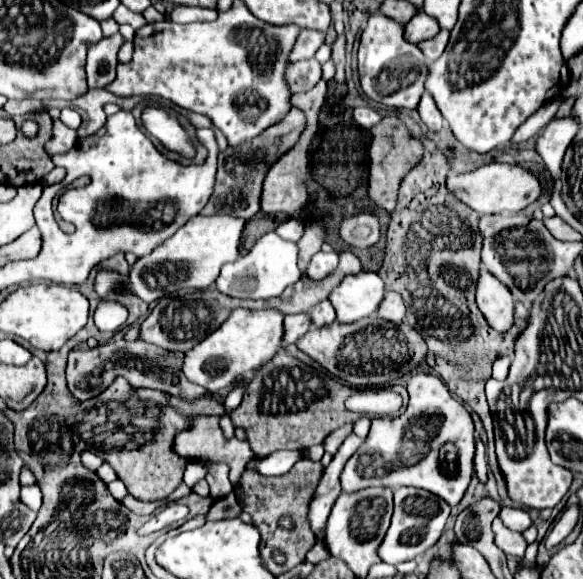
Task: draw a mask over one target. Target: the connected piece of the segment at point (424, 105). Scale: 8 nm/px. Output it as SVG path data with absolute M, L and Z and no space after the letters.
M427 91L423 93L417 111L419 111L421 121L427 125L429 131L439 131L439 129L443 127L443 117L441 117L441 113L439 113L439 109L437 109L433 97L431 97Z

